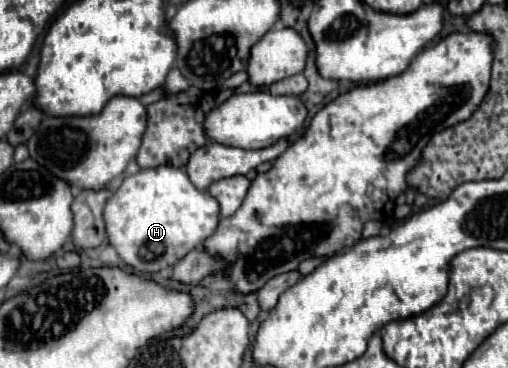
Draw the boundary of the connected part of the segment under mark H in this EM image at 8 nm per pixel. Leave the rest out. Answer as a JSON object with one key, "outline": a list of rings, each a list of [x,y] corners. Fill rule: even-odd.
{"outline":[[[155,167],[155,169],[141,169],[139,173],[127,177],[121,183],[121,187],[107,199],[103,217],[107,225],[109,243],[117,249],[119,257],[127,265],[131,265],[137,273],[157,273],[181,261],[183,255],[201,245],[215,231],[219,223],[219,203],[207,191],[197,189],[183,169]]]}

